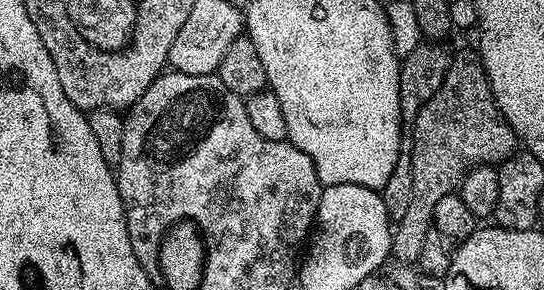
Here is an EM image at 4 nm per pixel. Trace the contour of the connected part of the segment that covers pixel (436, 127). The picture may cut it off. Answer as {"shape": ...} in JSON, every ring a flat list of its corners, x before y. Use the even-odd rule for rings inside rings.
{"shape":[[476,55,457,56,453,60,452,66,446,71,446,79,442,79,442,87,438,87,438,91,434,91,434,99,430,99,430,103,426,103,426,107,418,111,416,120,411,122,410,129,412,129,410,160,414,175,414,203,410,203,406,215,402,215,402,219,395,222,391,256,397,261,416,263,422,255,422,247,426,243,426,231,430,231,436,204,446,199,446,195,459,190,460,180,469,169,476,165,499,166,500,162,517,152,518,138,510,123,496,106,488,76,484,74,484,65]]}

